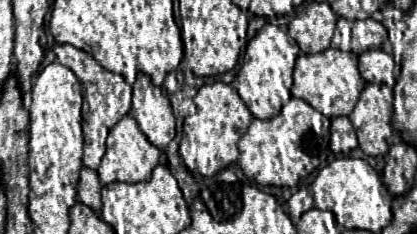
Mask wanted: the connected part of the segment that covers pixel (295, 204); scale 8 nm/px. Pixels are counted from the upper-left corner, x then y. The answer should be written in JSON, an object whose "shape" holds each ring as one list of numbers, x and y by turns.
{"shape":[[299,187,291,195,291,199,289,199,289,213,291,213,291,217,301,217,301,213,309,211,311,207,313,207,313,197,311,197,311,193,309,193,307,187]]}

